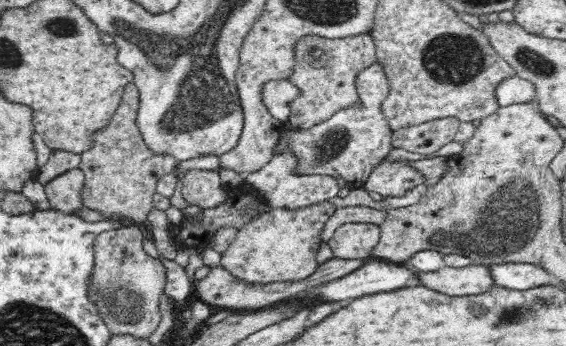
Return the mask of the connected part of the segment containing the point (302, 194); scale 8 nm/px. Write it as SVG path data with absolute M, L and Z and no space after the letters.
M285 148L285 151L276 153L275 157L260 170L243 176L244 185L249 186L263 201L272 203L273 207L298 208L305 207L327 198L332 198L340 192L336 177L328 174L300 173L300 161L294 151Z

